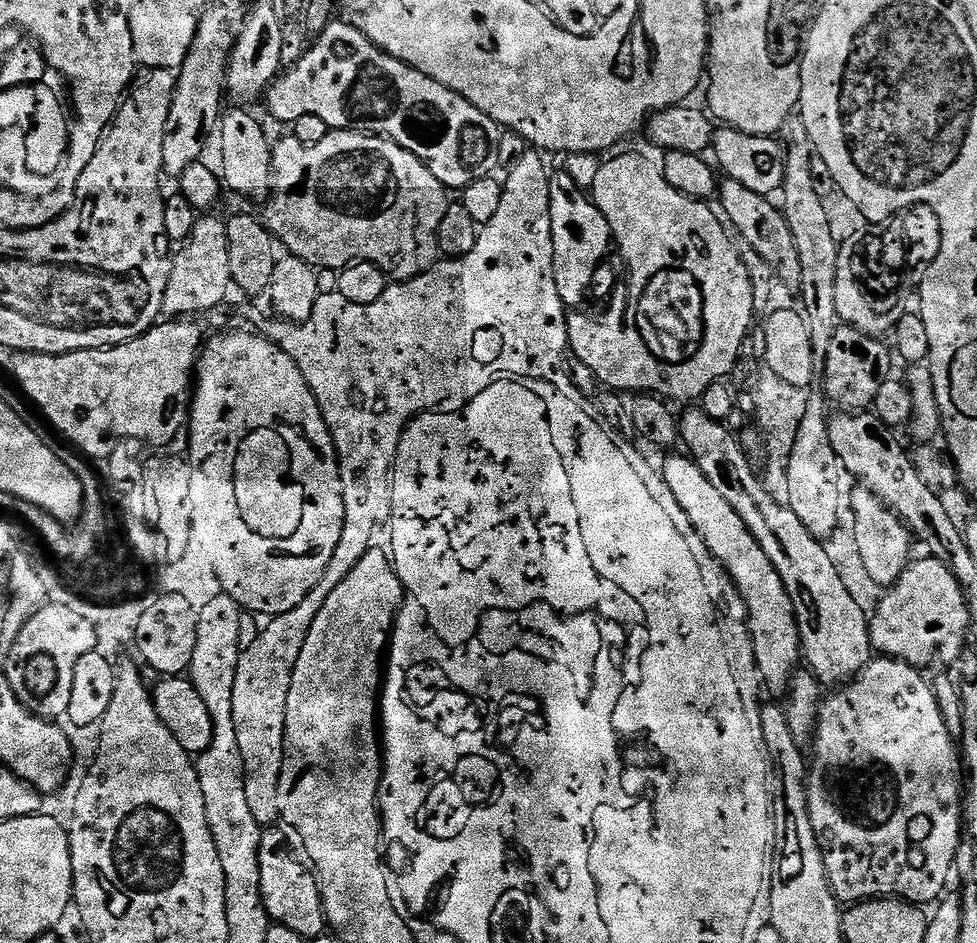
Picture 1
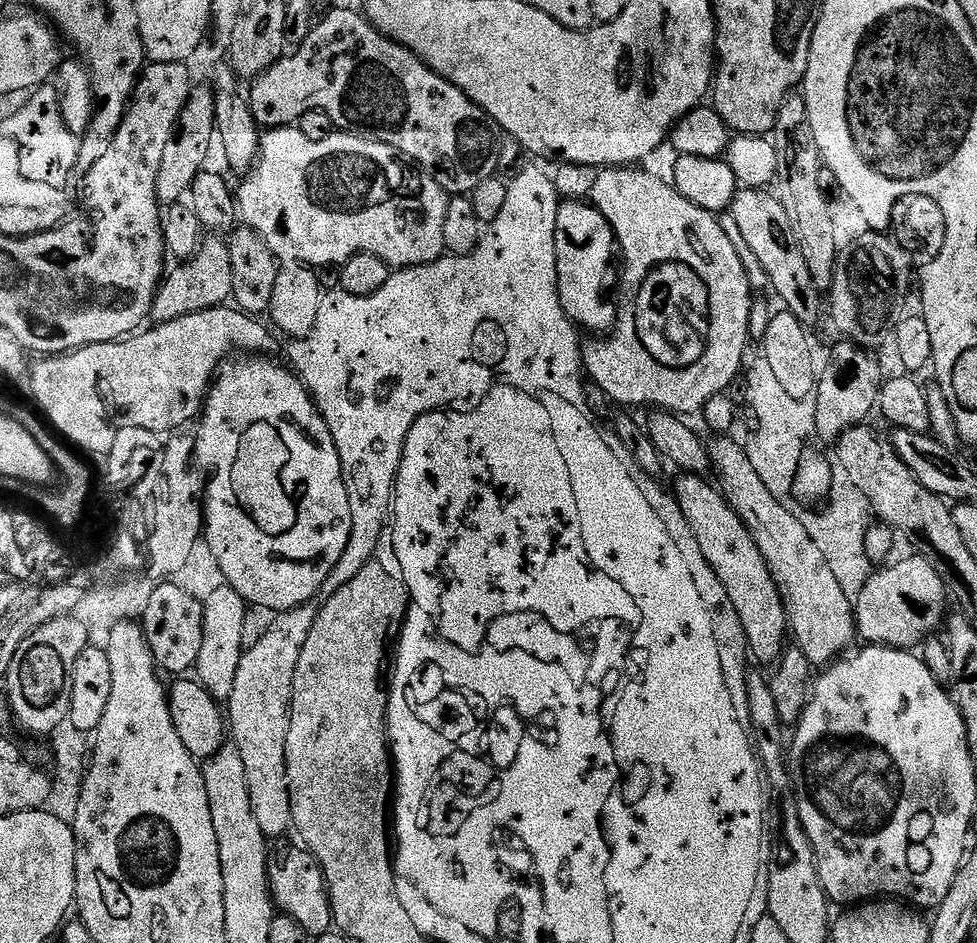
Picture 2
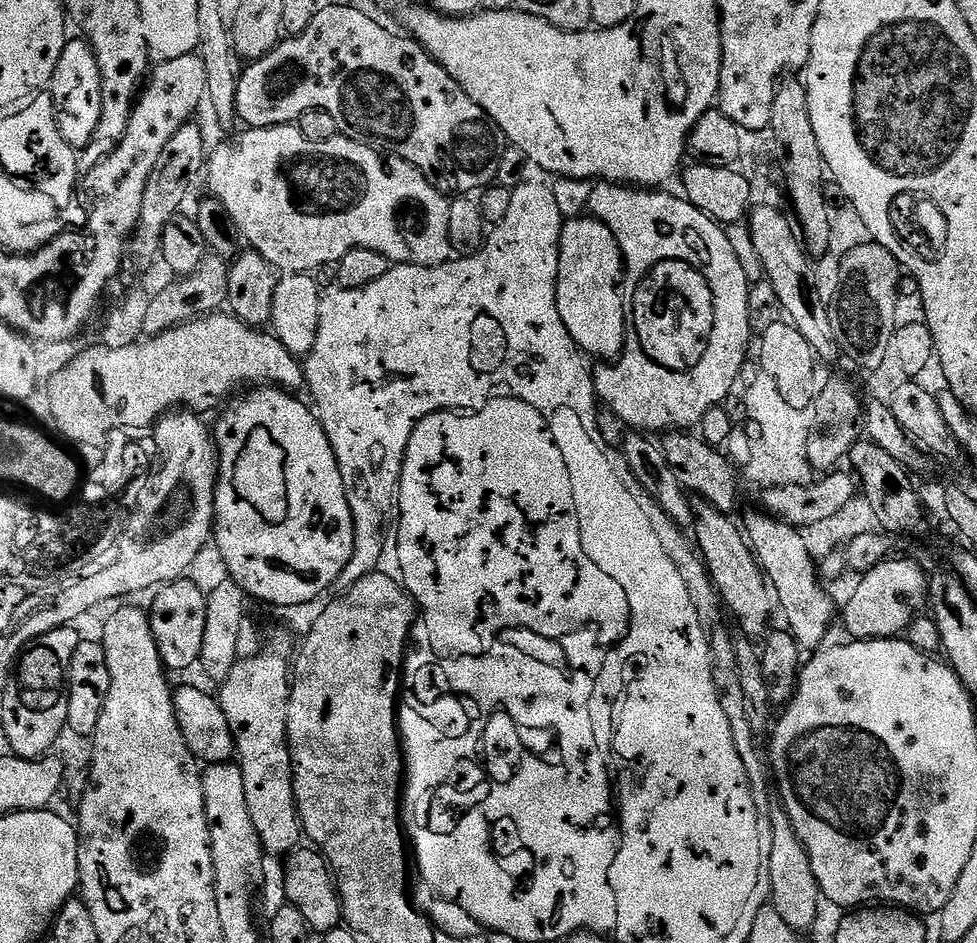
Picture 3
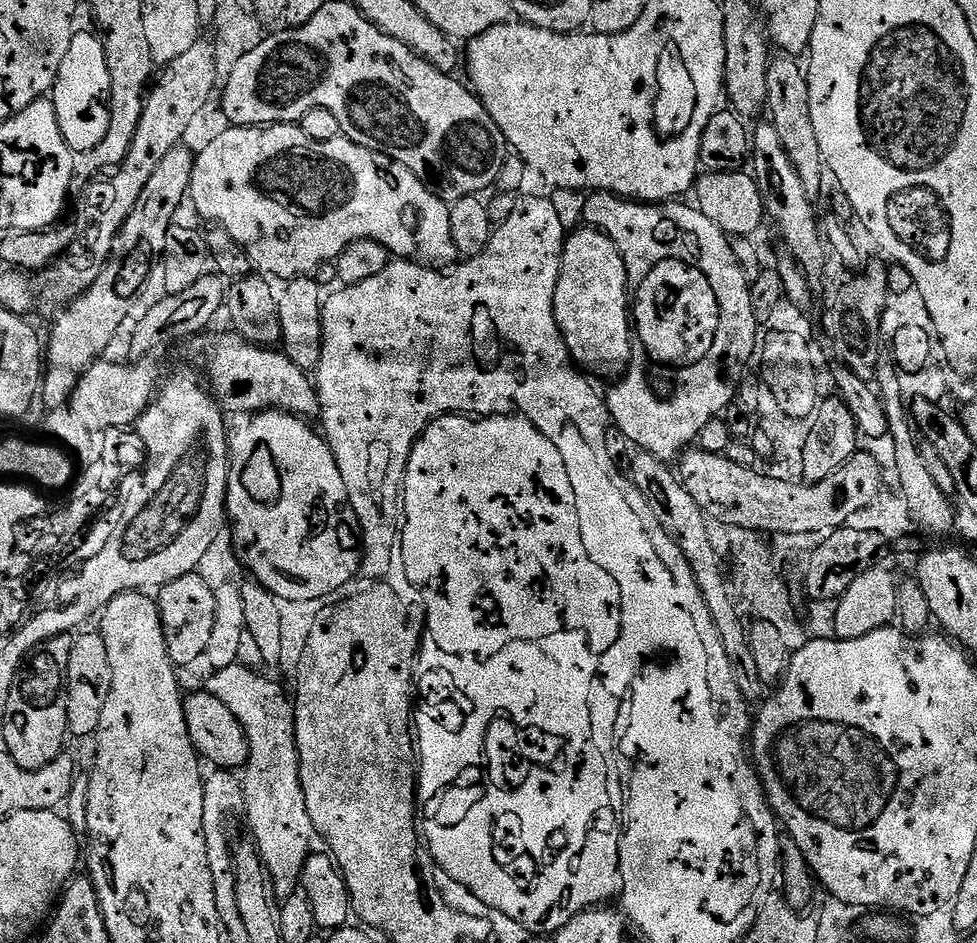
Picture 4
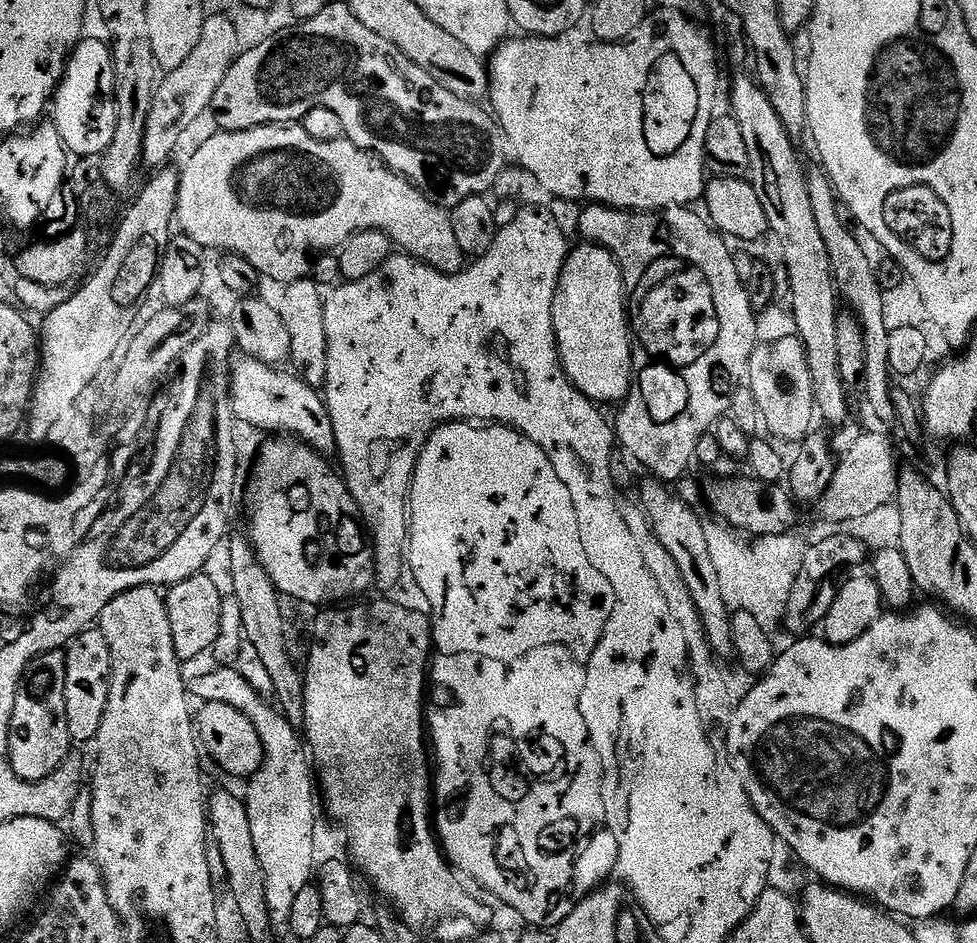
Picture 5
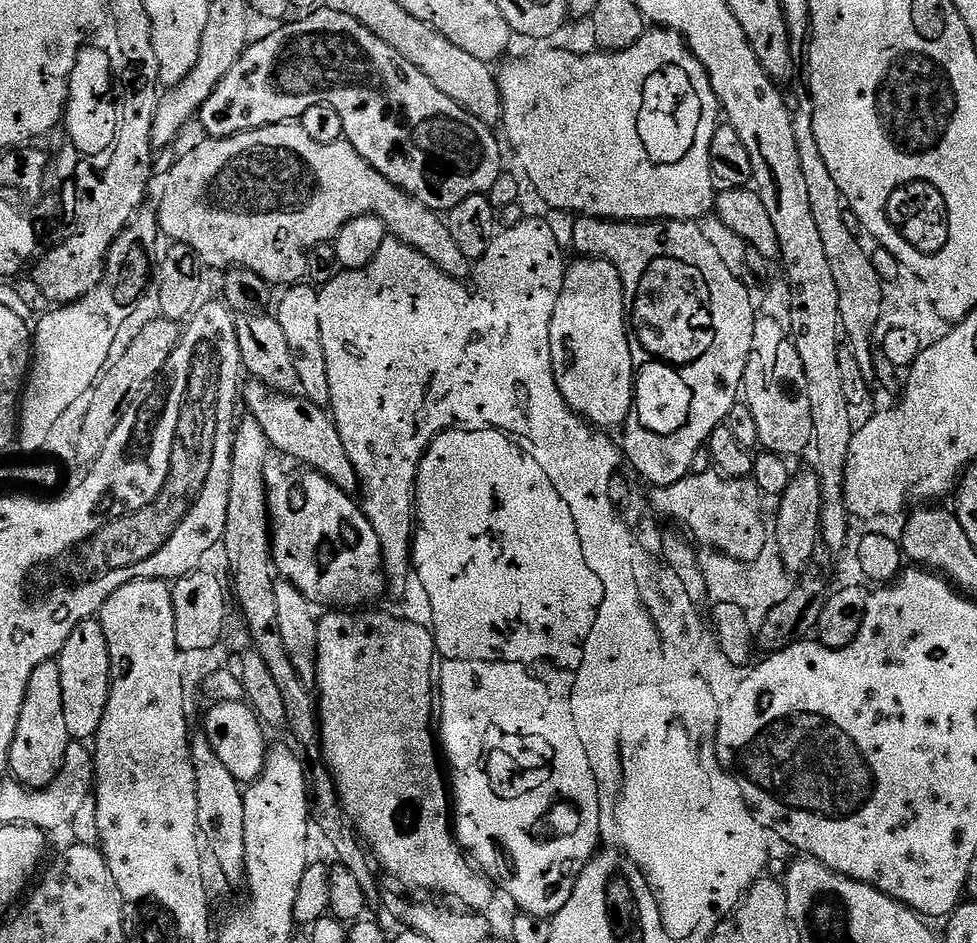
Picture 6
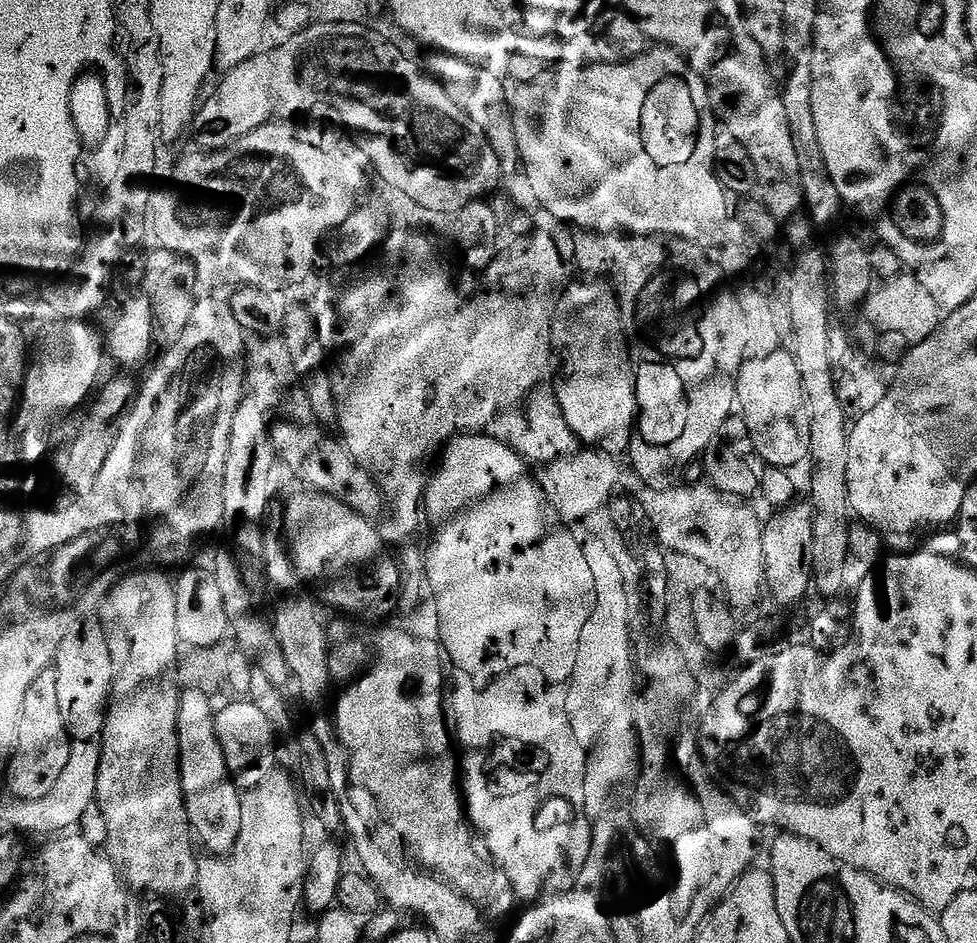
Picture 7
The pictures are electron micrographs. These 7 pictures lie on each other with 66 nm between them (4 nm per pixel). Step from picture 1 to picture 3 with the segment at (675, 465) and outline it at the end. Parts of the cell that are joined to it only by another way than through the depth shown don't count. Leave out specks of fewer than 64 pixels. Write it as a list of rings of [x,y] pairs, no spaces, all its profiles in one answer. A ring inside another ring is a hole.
[[[703,502],[693,503],[692,515],[694,517],[694,544],[698,555],[708,569],[708,576],[716,588],[723,607],[729,613],[740,619],[739,631],[749,638],[763,637],[769,631],[768,600],[770,604],[770,588],[766,577],[756,563],[751,548],[741,525],[732,521],[731,515],[719,512],[712,504]]]

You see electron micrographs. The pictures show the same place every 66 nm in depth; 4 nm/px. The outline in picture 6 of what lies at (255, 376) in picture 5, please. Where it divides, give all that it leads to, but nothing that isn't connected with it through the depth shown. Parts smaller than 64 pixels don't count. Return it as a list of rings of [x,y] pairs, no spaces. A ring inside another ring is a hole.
[[[252,382],[243,389],[243,403],[248,403],[250,416],[257,420],[265,431],[269,445],[288,456],[293,456],[305,469],[320,472],[338,490],[352,494],[360,487],[360,479],[342,446],[338,426],[328,408],[320,408],[296,394],[274,392],[259,382]]]

